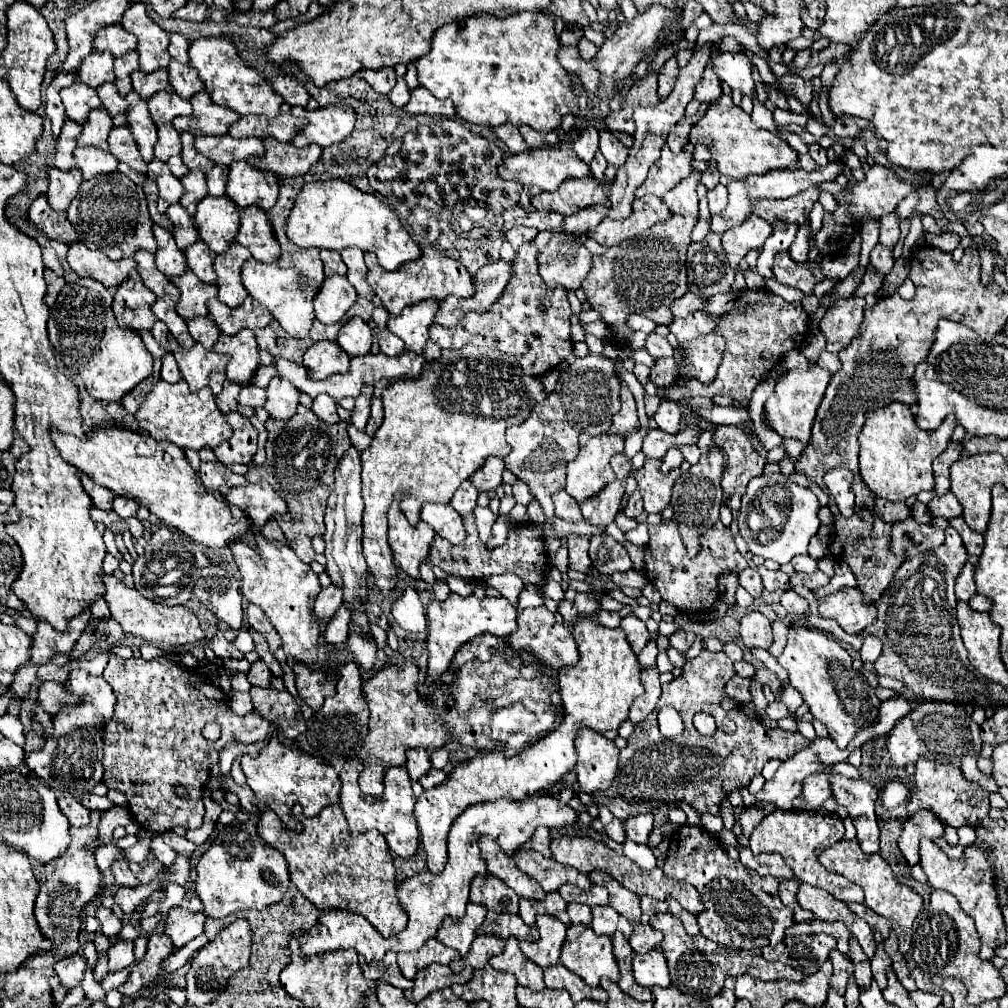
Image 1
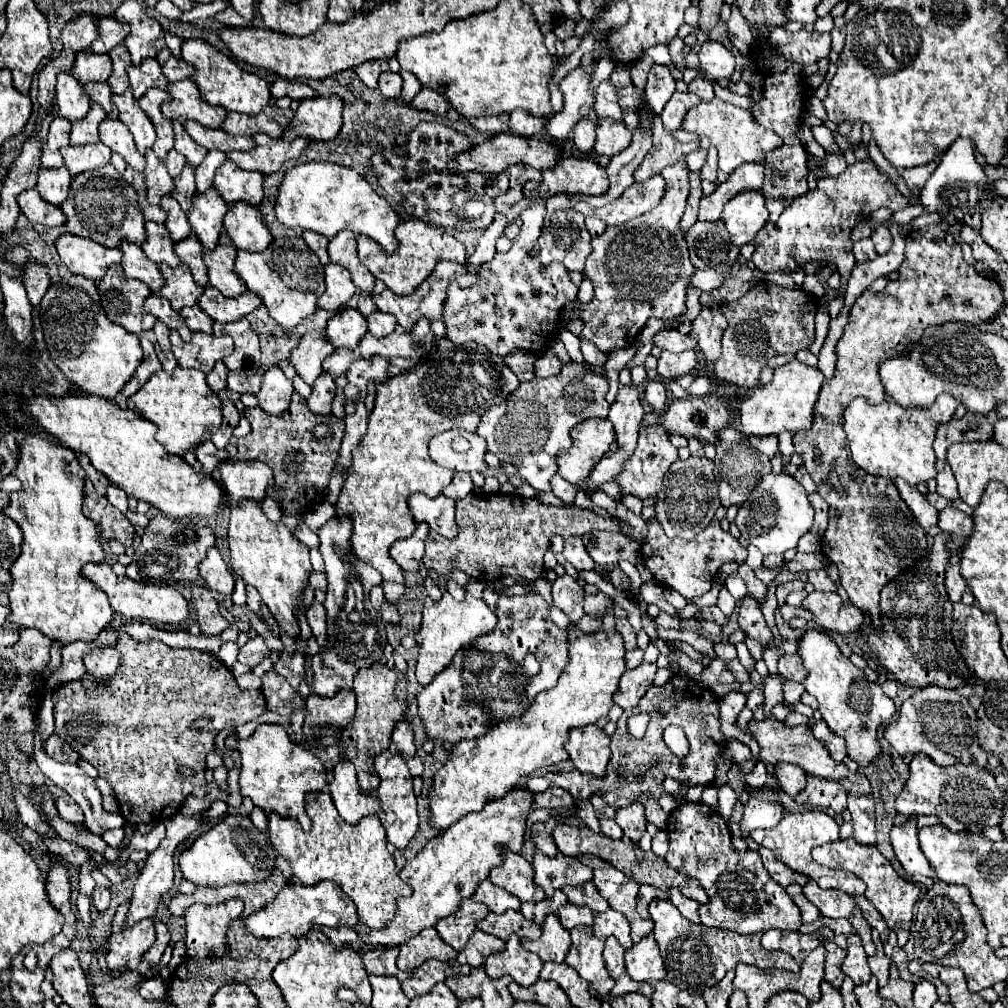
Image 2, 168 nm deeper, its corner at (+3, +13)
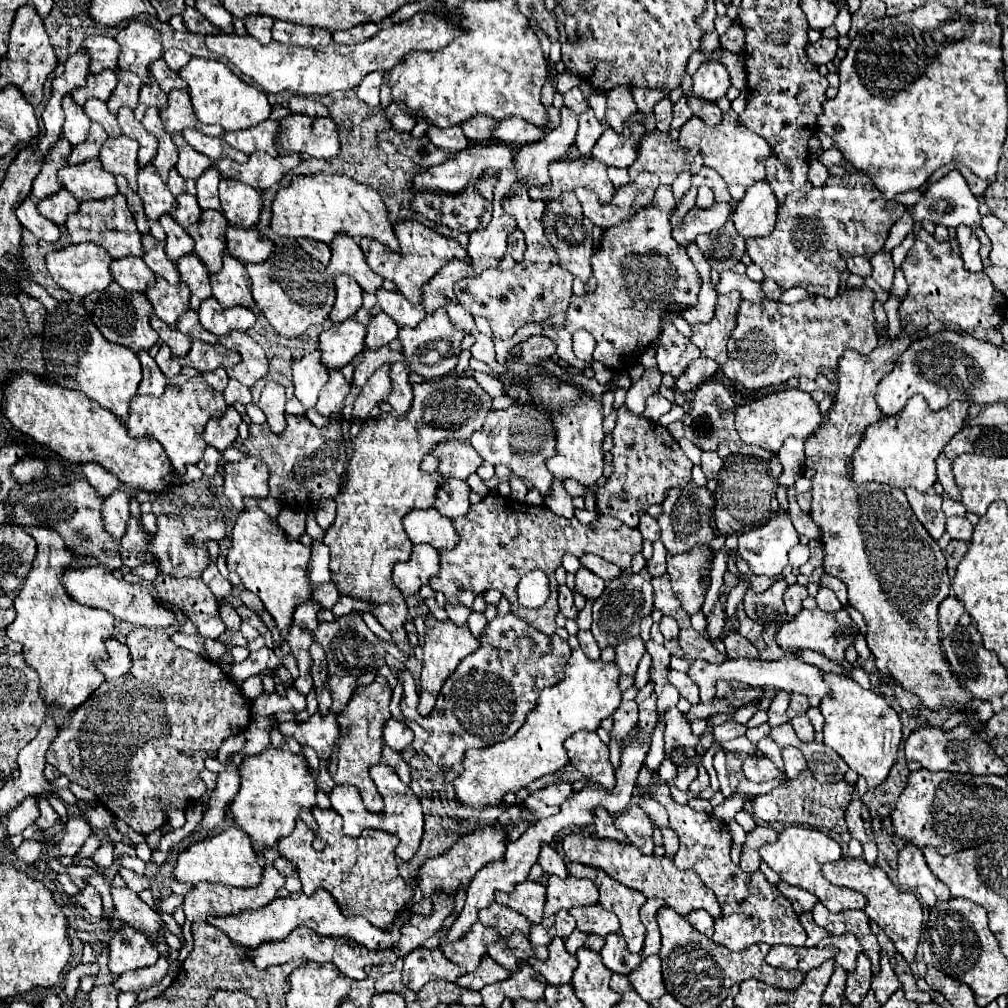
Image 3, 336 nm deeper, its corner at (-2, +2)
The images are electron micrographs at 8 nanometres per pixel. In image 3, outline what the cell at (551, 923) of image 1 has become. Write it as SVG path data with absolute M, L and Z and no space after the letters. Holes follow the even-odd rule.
M553 940L549 944L549 958L545 962L531 958L529 966L539 972L547 984L559 986L559 984L569 984L573 970L577 968L577 958L571 956L565 950L565 942L563 940Z

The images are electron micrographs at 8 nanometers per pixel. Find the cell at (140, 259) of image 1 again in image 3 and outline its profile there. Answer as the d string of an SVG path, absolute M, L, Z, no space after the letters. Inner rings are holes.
M135 256L113 260L111 274L113 274L113 280L119 282L129 292L145 292L147 284L153 284L155 280L155 274L151 272L151 268L147 268L147 264L143 264L143 260Z

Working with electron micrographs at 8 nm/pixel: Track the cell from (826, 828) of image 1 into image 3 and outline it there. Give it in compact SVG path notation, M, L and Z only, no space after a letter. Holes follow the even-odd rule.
M787 826L779 834L777 842L759 848L759 854L761 854L763 862L781 876L783 882L815 894L819 898L819 902L829 908L829 912L843 912L843 910L853 910L853 908L861 910L867 904L865 896L859 896L859 892L851 892L849 888L831 886L823 878L821 866L825 862L837 862L841 858L841 846L835 840L831 840L827 834L819 832L819 830L803 828L803 826Z

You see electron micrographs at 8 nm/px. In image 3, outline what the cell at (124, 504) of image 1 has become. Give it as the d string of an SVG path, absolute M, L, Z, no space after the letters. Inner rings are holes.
M115 490L111 496L107 496L103 500L103 508L101 508L101 514L103 514L103 522L105 522L105 528L111 536L115 536L117 540L123 538L125 534L125 528L127 528L127 520L131 518L131 512L129 512L129 492L125 490Z

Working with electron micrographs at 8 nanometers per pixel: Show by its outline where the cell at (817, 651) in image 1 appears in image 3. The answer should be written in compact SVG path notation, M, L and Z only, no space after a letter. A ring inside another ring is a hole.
M827 672L825 680L827 686L833 690L833 698L823 698L819 706L825 718L823 744L833 748L851 770L867 780L869 788L873 790L887 778L895 762L897 746L901 742L899 716L885 698L861 688L851 676Z

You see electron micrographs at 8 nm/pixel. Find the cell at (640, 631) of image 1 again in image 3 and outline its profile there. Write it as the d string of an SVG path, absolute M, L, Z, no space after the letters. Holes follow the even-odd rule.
M641 638L635 640L625 640L623 644L619 644L619 648L615 648L617 656L615 656L615 664L617 668L627 674L627 676L635 676L637 672L637 664L641 660L641 656L645 654L645 646Z

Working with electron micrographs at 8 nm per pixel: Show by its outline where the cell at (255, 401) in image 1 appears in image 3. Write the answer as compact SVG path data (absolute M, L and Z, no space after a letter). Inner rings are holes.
M229 380L227 388L223 390L223 398L225 398L227 406L231 406L235 402L241 402L241 404L247 406L251 402L251 392L249 392L249 388L243 388L239 382Z

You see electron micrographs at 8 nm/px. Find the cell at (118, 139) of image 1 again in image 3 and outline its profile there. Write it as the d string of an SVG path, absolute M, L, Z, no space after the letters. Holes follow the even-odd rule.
M119 136L119 138L107 138L99 160L103 164L103 168L113 174L113 176L125 176L127 184L137 190L137 172L139 172L139 164L137 164L137 144L135 140L127 138L127 136Z

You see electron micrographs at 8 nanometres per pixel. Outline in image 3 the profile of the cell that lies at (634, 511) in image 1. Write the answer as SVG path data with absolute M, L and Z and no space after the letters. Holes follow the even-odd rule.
M643 514L643 520L639 522L639 532L649 542L659 540L659 524L657 524L657 520L653 516L649 516L649 514Z

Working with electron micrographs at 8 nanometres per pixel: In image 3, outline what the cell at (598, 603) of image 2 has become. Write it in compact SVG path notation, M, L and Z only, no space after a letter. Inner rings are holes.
M631 570L621 572L621 576L625 576L625 586L623 584L605 584L603 596L599 596L599 600L593 602L593 626L591 626L591 634L595 636L599 648L607 648L607 646L617 646L629 638L639 636L639 624L645 616L651 614L653 610L653 588L651 588L651 580L653 576L643 570L639 572L639 608L635 606L635 598L633 592L635 588L629 584L629 574L635 574Z

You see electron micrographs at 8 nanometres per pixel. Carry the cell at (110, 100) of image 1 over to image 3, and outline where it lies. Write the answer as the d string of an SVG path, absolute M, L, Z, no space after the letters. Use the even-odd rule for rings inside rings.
M87 100L87 104L83 106L85 114L89 116L91 122L97 122L103 126L103 130L111 136L111 138L117 138L121 132L119 132L119 126L117 126L117 118L107 110L107 104L101 102L101 100Z

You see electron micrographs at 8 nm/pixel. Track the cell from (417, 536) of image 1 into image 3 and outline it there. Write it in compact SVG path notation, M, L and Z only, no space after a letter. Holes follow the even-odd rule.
M429 544L413 546L413 554L409 562L395 564L393 568L393 584L403 592L403 596L415 594L421 586L429 584L431 578L439 574L439 552Z

